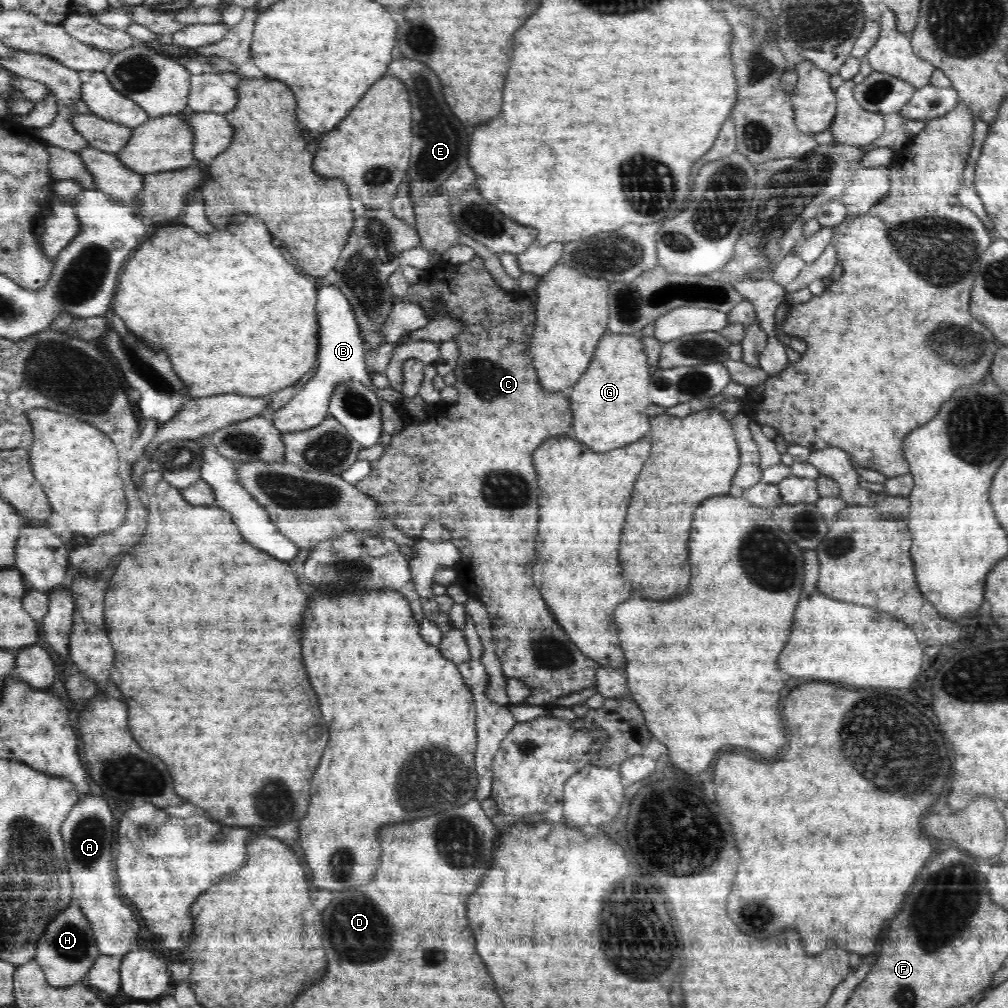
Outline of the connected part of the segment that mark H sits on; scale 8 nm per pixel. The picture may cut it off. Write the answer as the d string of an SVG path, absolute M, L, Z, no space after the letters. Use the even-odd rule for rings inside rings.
M72 905L62 910L47 924L43 938L34 950L34 959L45 974L45 982L49 986L62 988L83 983L94 961L101 955L98 950L92 925L80 912L80 907Z

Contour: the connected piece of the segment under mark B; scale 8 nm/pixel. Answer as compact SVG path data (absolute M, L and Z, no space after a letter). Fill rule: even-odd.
M326 286L318 292L318 304L320 308L320 340L319 354L317 356L318 370L314 373L308 382L288 401L288 404L282 405L276 410L270 419L273 420L275 427L282 433L300 432L318 426L329 416L329 404L334 390L338 384L344 384L348 380L357 380L362 385L376 393L378 397L392 404L392 400L402 400L404 398L401 392L393 388L376 388L372 384L368 374L368 365L364 363L364 338L359 332L359 326L355 317L354 308L351 307L351 301L344 296L344 293L338 286Z

